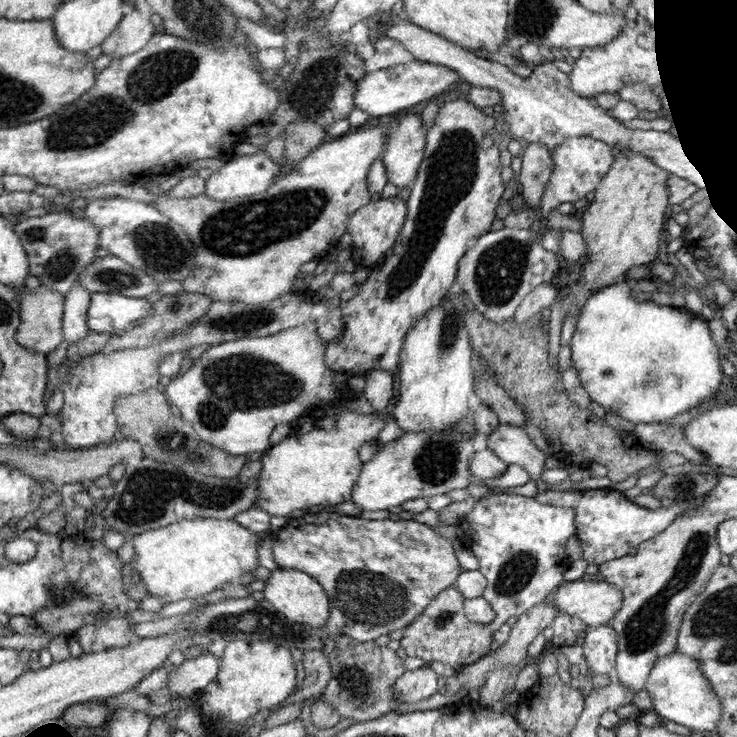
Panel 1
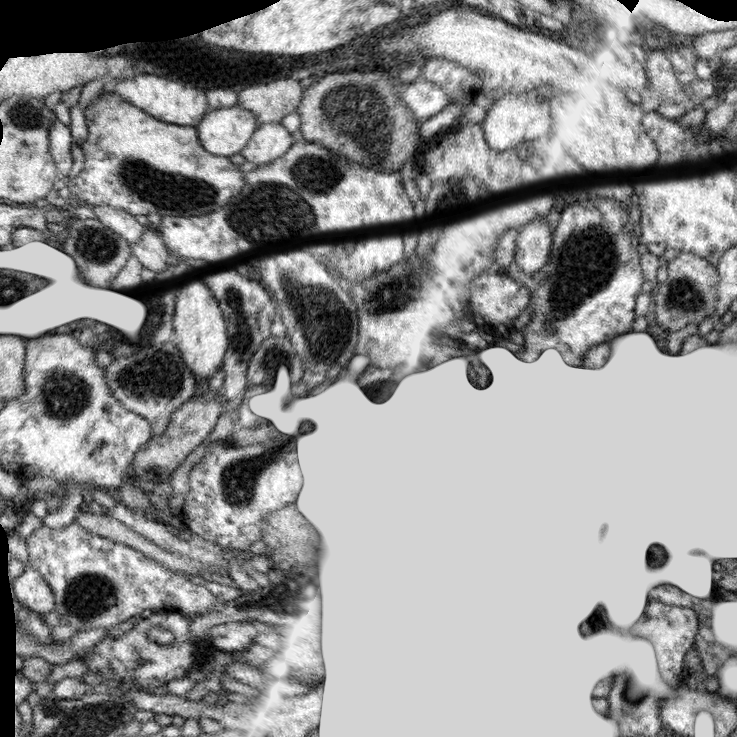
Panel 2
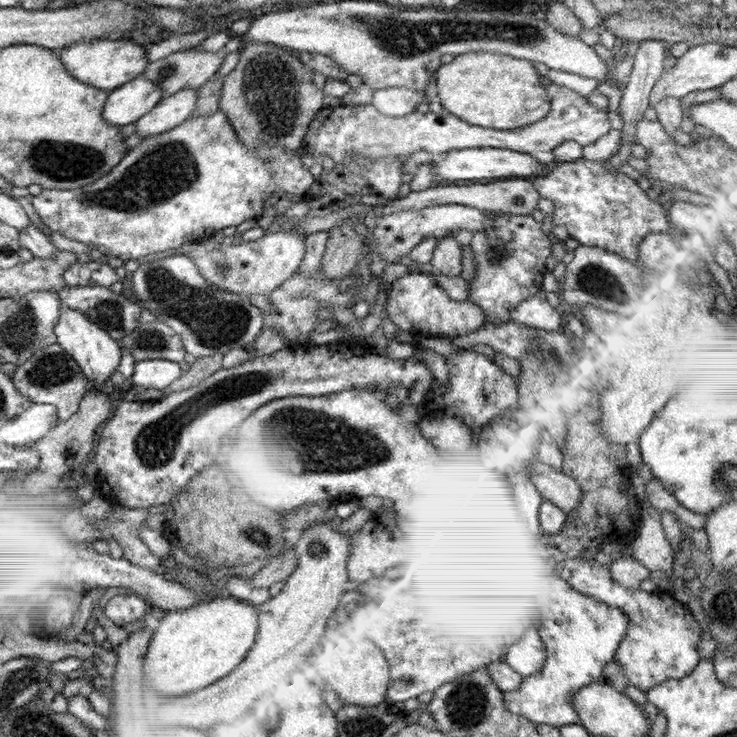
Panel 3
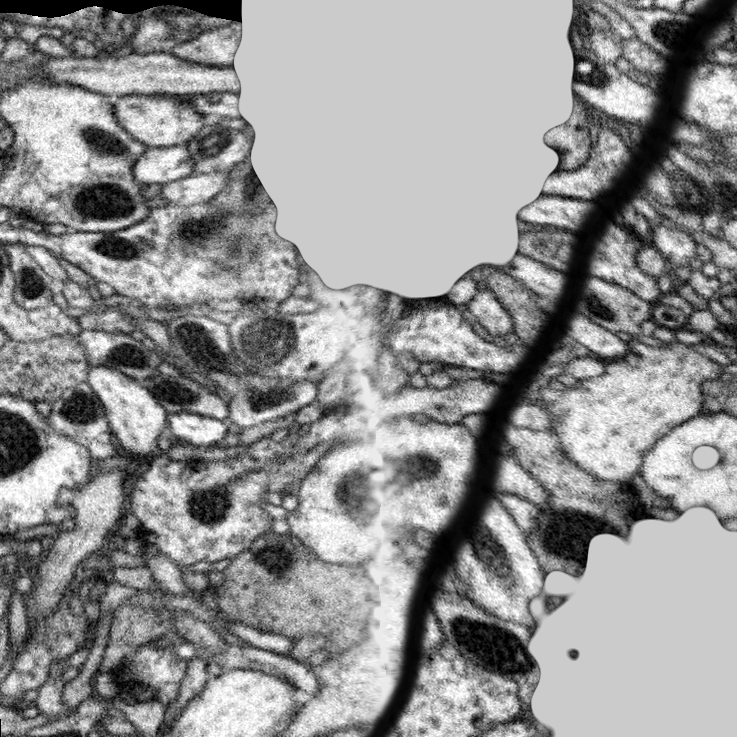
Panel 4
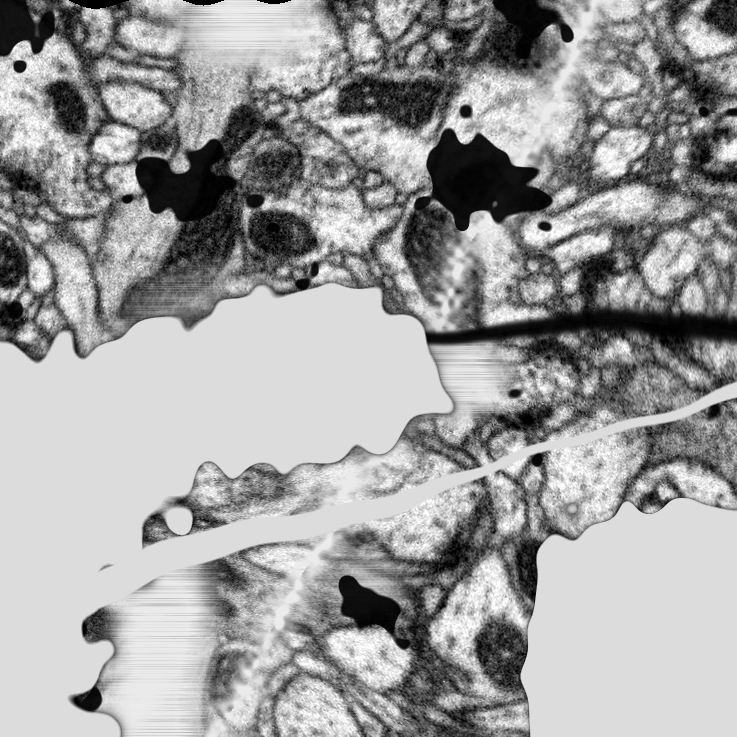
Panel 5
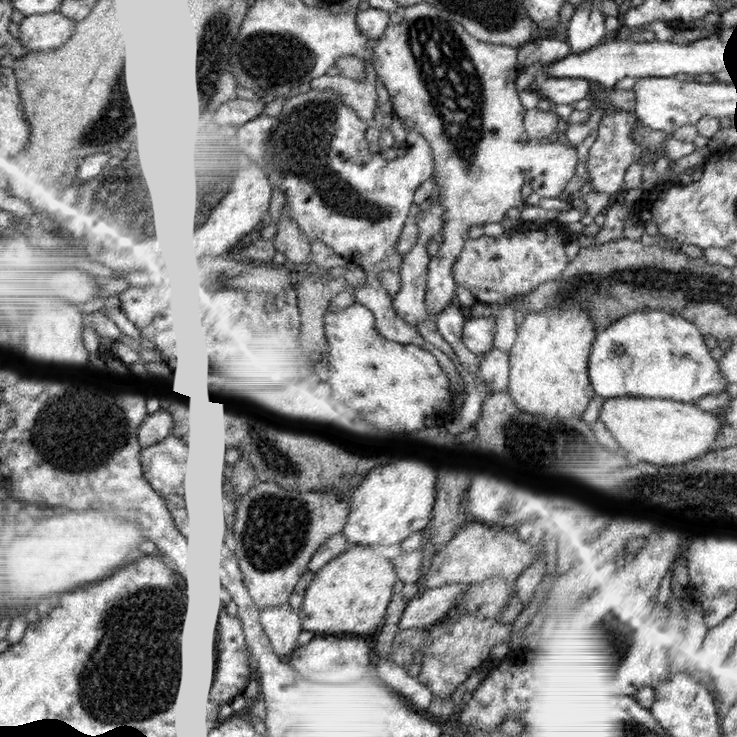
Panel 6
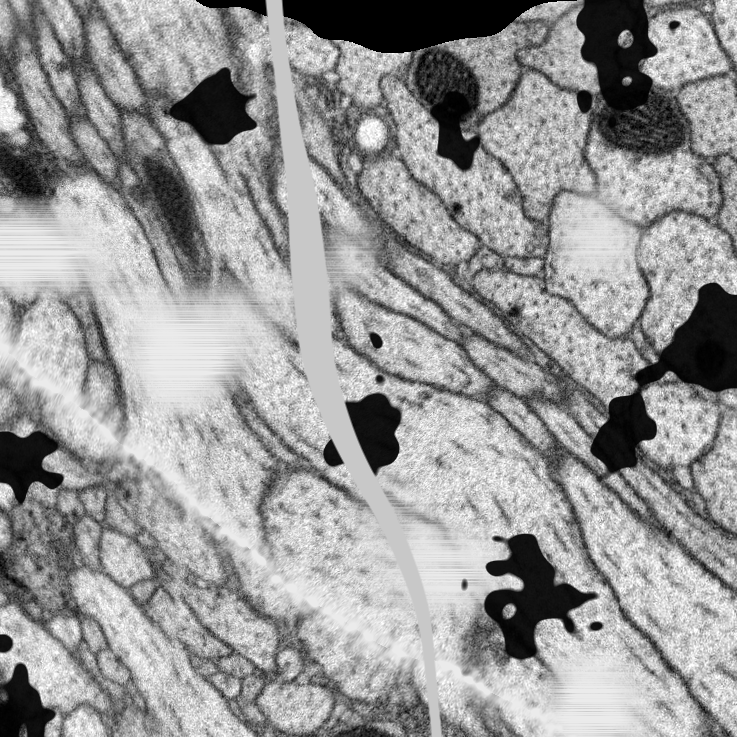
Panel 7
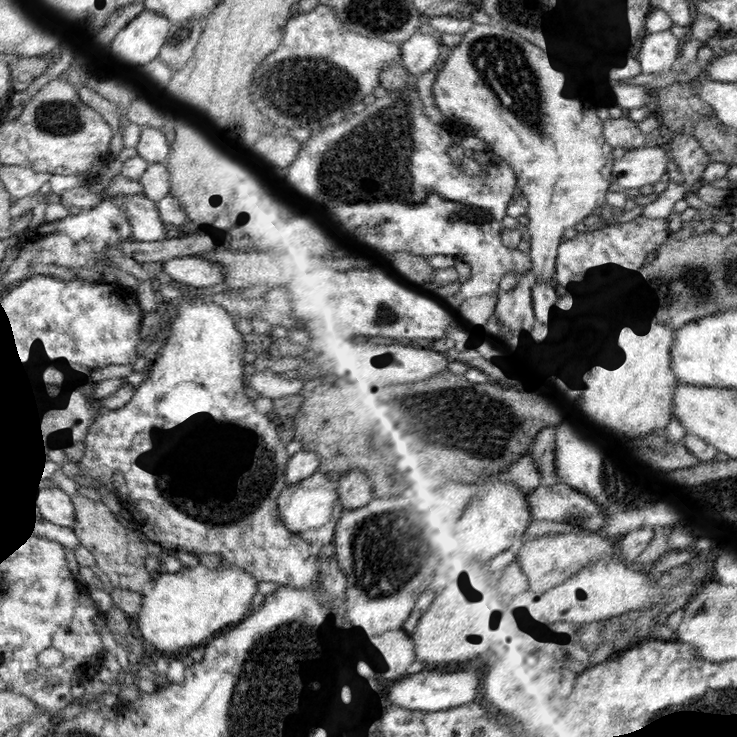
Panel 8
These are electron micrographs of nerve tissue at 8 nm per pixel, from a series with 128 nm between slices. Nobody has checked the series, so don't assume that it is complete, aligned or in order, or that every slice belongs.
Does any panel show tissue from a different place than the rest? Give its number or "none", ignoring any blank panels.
7

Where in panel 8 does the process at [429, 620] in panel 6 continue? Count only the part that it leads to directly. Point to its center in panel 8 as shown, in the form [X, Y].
[500, 686]

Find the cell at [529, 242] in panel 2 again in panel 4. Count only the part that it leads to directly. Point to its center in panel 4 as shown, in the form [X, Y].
[490, 312]

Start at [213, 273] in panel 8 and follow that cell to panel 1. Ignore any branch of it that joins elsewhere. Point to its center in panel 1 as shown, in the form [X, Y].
[111, 314]

